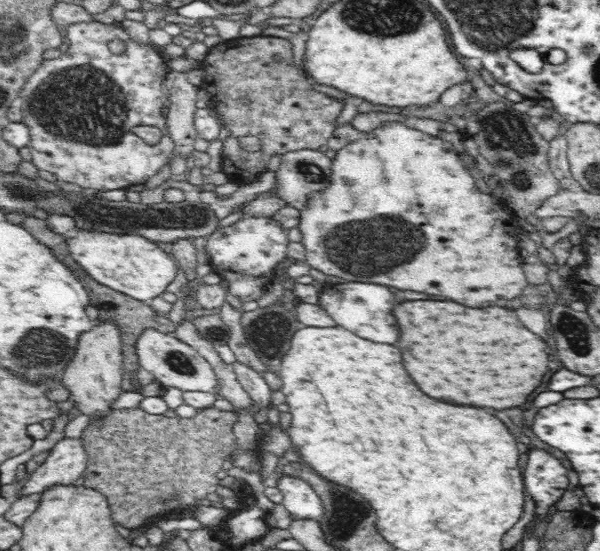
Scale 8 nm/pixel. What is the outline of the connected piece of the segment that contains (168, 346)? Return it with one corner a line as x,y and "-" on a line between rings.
146,326
138,336
135,343
135,353
139,359
139,365
164,387
174,387
182,391
213,392
218,385
216,374
212,366
187,343
176,337
170,337
170,333
158,331
157,328

